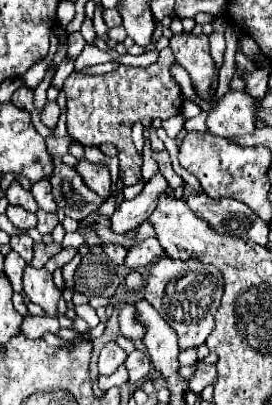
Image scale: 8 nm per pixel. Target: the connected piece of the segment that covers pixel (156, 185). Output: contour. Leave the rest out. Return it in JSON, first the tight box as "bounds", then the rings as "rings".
{"bounds":[111,173,171,233],"rings":[[[155,173],[135,199],[123,201],[121,207],[111,215],[113,231],[125,233],[127,229],[137,229],[143,221],[149,219],[151,211],[155,209],[155,205],[159,201],[159,195],[169,193],[169,191],[171,191],[171,187],[165,181],[165,177],[161,173]]]}

